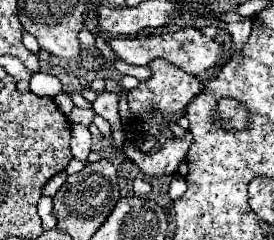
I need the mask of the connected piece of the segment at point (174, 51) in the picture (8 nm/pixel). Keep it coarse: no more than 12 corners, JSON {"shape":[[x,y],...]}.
{"shape":[[198,29],[114,37],[130,65],[162,57],[198,75],[220,61],[224,45]]}

